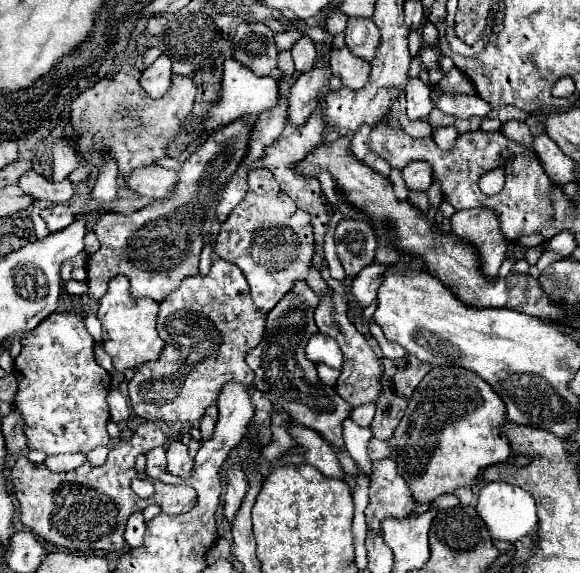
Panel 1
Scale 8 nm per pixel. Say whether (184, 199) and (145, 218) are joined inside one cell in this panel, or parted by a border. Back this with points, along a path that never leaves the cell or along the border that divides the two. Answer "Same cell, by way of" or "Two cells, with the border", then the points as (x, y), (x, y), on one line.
Same cell, by way of (163, 211)

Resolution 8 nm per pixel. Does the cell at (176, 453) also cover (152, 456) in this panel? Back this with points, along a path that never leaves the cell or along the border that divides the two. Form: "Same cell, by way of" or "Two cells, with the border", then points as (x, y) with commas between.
Two cells, with the border (166, 447), (167, 470), (173, 476), (178, 476), (178, 479), (183, 479), (184, 481)

